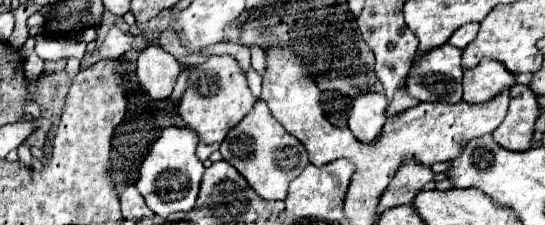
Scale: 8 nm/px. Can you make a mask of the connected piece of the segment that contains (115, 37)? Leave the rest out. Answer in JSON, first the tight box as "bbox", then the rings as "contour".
{"bbox":[81,28,149,69],"contour":[[[111,28],[105,42],[101,44],[99,50],[87,52],[85,58],[81,60],[81,69],[95,64],[101,58],[121,58],[127,50],[136,49],[142,50],[149,45],[149,38],[139,36],[127,36],[125,32],[121,32],[119,28]]]}

